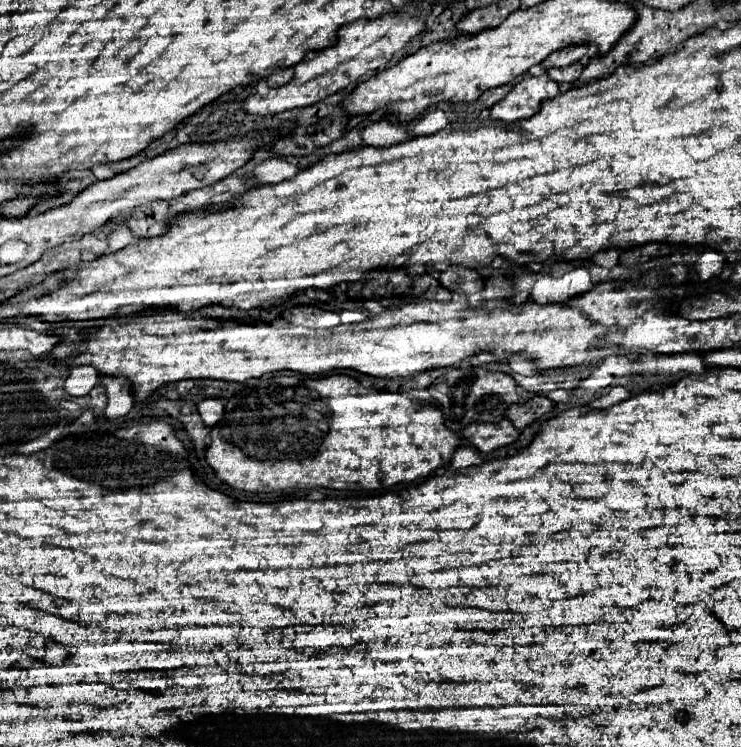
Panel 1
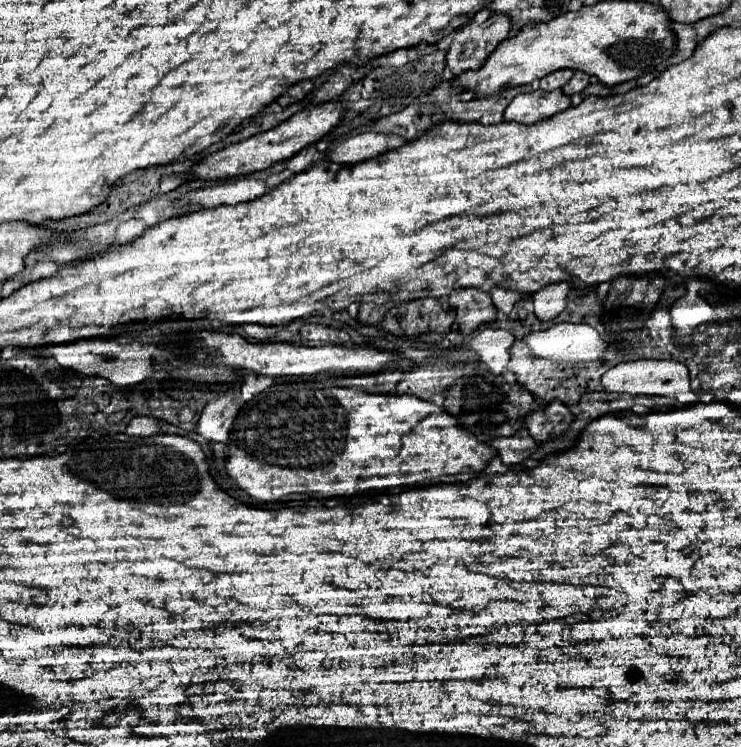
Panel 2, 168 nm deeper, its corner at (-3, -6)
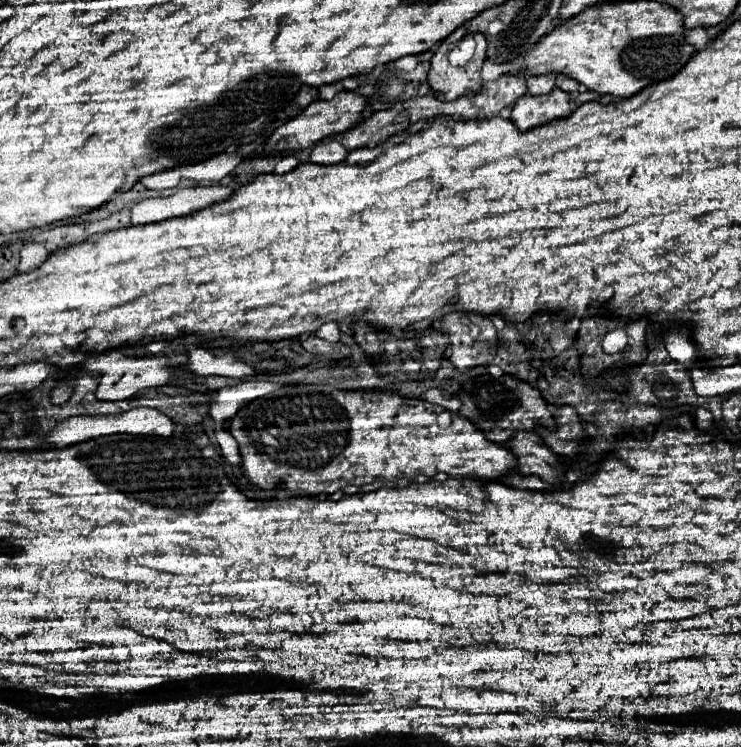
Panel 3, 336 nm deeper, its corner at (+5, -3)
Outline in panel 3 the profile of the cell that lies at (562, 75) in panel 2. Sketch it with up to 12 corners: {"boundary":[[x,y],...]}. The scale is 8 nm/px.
{"boundary":[[554,73],[528,77],[530,95],[550,93]]}

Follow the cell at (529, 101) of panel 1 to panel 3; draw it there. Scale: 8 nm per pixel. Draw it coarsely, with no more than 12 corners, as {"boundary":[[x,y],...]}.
{"boundary":[[526,93],[510,119],[518,129],[570,115],[570,95]]}

